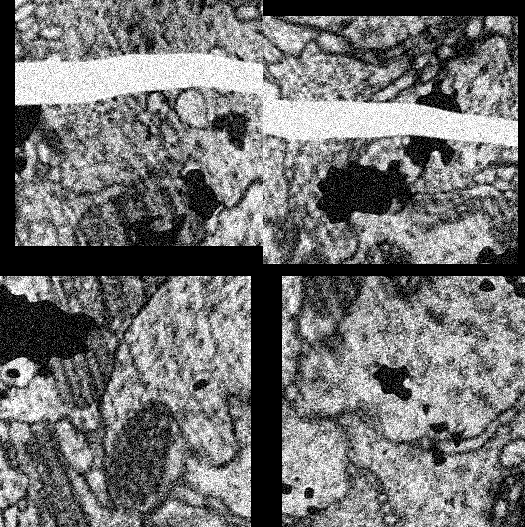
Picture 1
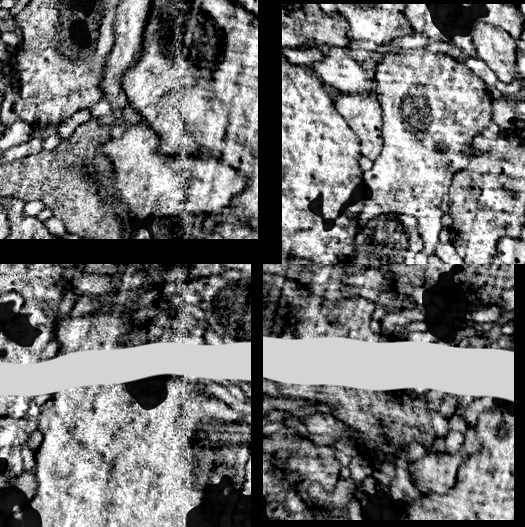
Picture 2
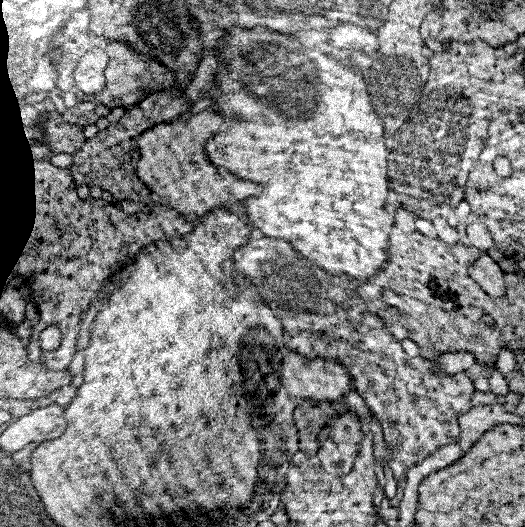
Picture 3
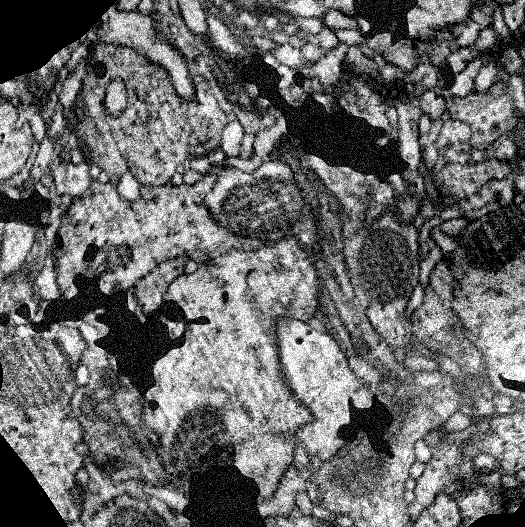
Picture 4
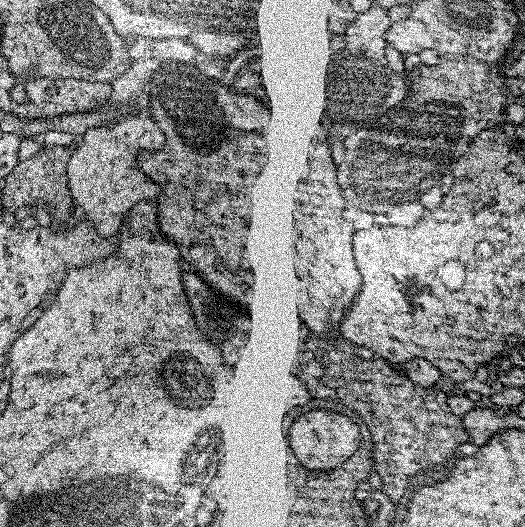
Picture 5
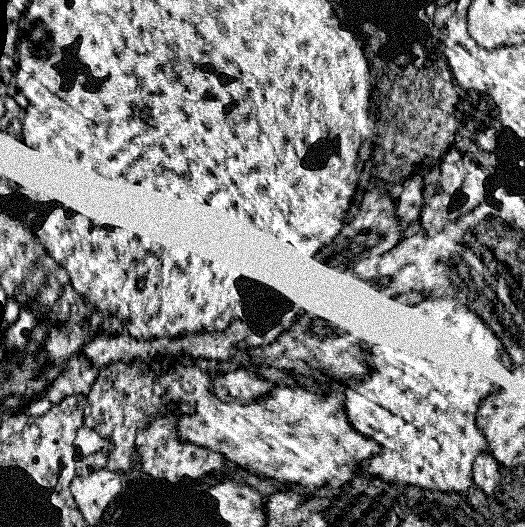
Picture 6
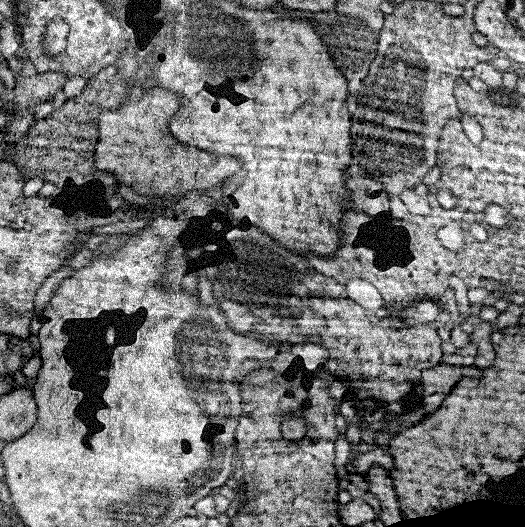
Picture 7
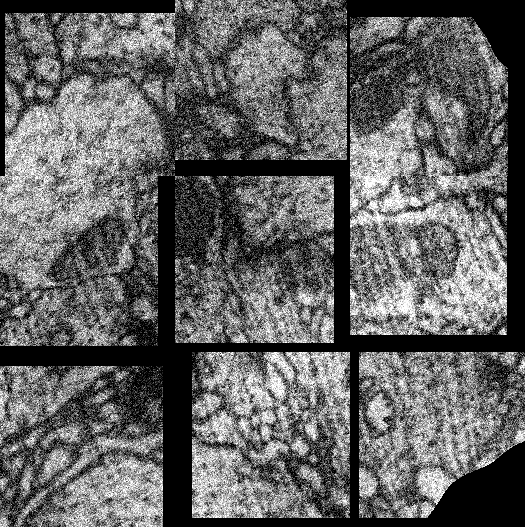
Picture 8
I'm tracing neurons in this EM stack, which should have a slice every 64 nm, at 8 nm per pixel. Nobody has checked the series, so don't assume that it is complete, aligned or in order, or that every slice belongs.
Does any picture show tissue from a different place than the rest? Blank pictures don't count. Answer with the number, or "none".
6

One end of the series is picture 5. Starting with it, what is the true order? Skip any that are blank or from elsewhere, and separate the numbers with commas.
5, 1, 3, 7, 8, 2, 4

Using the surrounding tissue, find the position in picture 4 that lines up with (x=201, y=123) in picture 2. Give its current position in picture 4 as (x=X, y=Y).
(x=271, y=386)

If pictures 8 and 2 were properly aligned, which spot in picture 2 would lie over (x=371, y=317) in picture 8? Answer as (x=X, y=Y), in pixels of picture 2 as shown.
(x=446, y=205)

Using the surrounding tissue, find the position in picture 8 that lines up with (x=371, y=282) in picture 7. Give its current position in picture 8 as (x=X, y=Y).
(x=242, y=311)

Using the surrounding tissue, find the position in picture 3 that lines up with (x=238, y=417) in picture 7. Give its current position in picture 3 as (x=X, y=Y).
(x=289, y=447)

